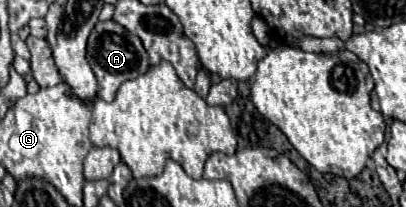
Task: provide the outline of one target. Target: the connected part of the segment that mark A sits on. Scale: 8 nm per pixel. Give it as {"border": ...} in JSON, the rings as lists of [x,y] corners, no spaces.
{"border":[[[99,21],[95,25],[87,41],[87,61],[99,81],[99,97],[105,101],[113,101],[121,83],[137,79],[149,69],[149,57],[141,39],[137,35],[131,35],[123,25],[115,21]]]}

